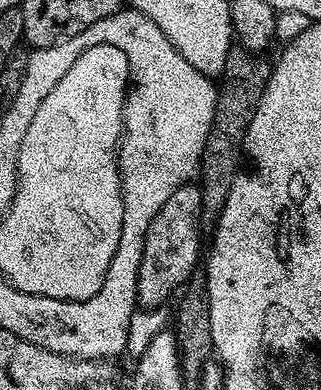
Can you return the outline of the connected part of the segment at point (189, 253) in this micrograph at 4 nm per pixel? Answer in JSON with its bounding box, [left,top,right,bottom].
[136,184,202,307]

